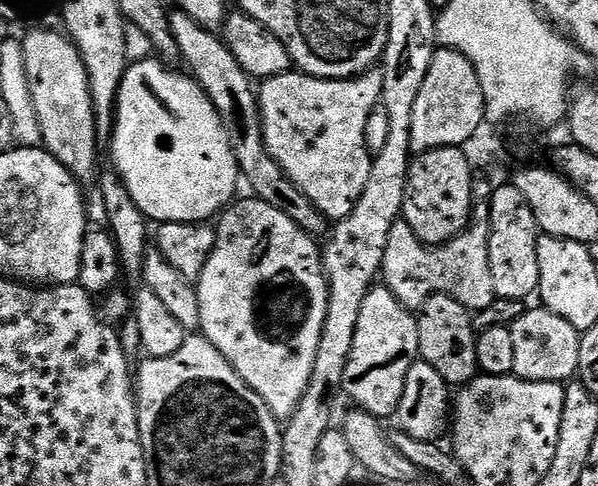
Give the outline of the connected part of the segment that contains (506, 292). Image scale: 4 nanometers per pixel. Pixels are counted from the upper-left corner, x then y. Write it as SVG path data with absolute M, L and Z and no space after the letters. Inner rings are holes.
M513 185L495 186L490 197L490 236L488 237L488 265L492 269L492 289L496 289L500 299L529 300L540 285L540 257L536 257L538 248L538 222L532 213L532 205Z

